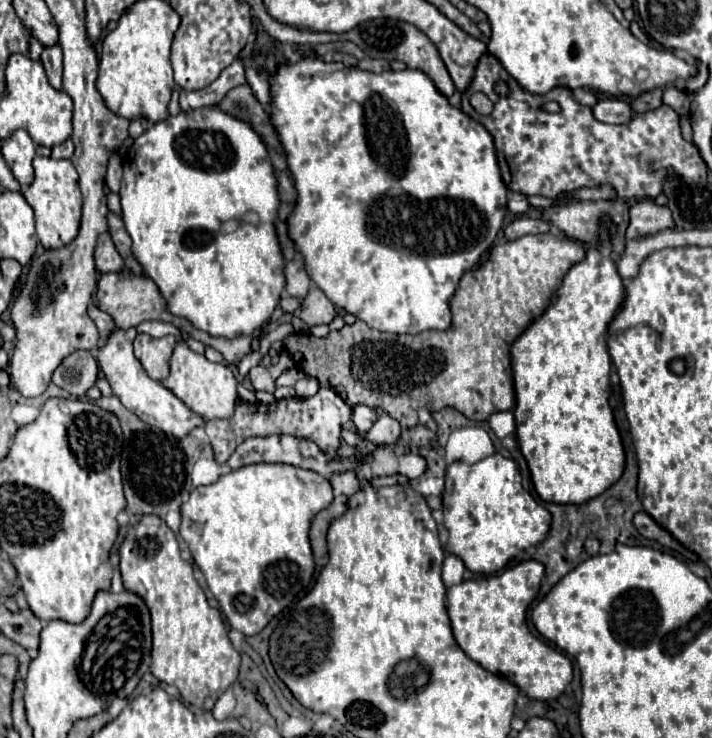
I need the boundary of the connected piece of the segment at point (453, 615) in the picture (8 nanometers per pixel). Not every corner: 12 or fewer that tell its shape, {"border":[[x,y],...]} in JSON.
{"border":[[523,561],[447,591],[457,645],[529,699],[571,683],[525,611],[543,565]]}

